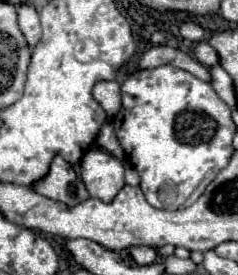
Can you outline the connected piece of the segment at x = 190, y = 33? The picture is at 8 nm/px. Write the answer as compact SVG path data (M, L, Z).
M185 22L185 24L181 24L179 30L181 30L181 36L191 40L191 42L203 40L203 28L199 24L195 24L195 22Z

